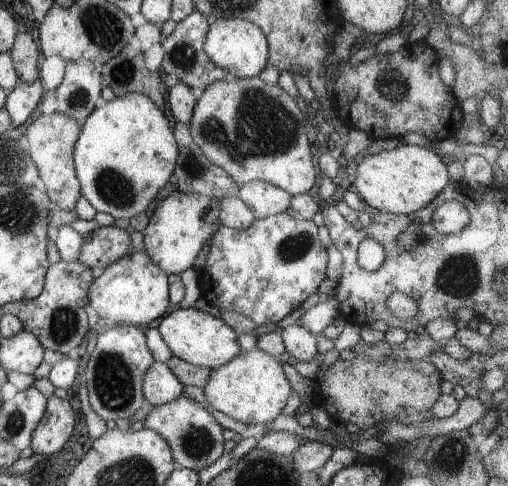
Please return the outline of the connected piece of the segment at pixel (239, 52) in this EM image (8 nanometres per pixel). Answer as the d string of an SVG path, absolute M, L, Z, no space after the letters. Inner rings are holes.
M236 18L210 22L203 45L205 54L232 78L253 78L268 64L269 45L263 31L251 21Z

